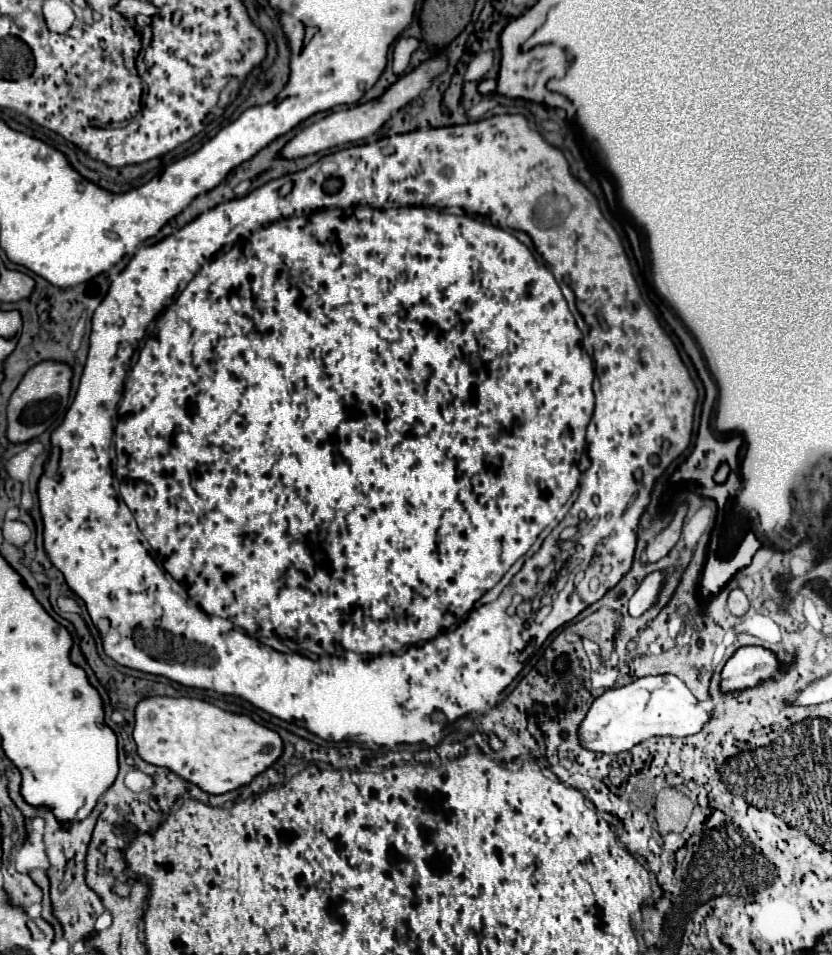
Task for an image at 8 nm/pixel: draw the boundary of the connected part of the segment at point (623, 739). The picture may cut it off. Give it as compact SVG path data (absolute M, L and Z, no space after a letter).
M672 674L644 676L628 686L606 690L590 706L584 722L578 728L584 748L600 754L620 754L638 742L652 736L690 736L696 734L708 720L708 710L702 706L686 684Z

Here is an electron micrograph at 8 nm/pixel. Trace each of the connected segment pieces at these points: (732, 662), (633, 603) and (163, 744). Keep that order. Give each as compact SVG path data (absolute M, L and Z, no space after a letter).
M742 646L742 648L738 648L738 650L726 660L726 664L724 664L722 672L720 672L720 690L722 690L724 694L728 694L728 692L736 692L736 690L754 688L754 686L758 686L758 684L762 684L762 682L768 682L768 680L776 678L776 674L780 674L786 666L788 666L788 664L780 662L778 656L776 656L772 650L764 648L764 646Z
M656 570L656 572L648 574L642 580L642 584L638 586L638 590L634 592L634 596L630 598L630 610L628 610L630 616L640 616L646 610L650 610L656 604L664 582L666 582L664 570Z
M151 696L159 698L144 698L136 706L136 726L134 726L134 740L138 744L138 754L142 760L170 768L184 780L200 786L208 794L224 794L236 790L240 786L250 784L258 774L274 766L280 756L284 754L284 742L278 732L254 722L246 714L232 714L226 712L210 702L187 697Z

